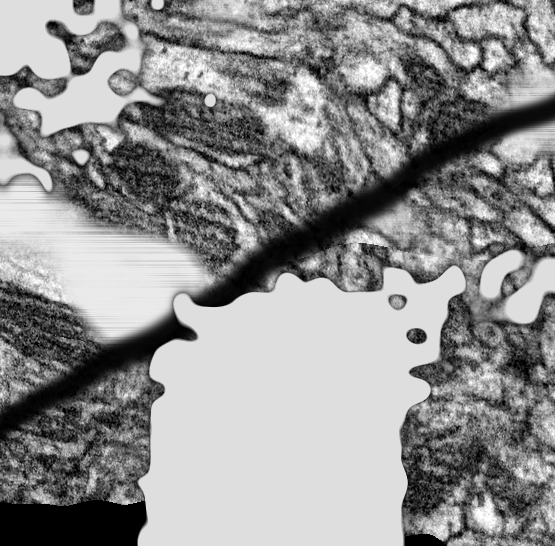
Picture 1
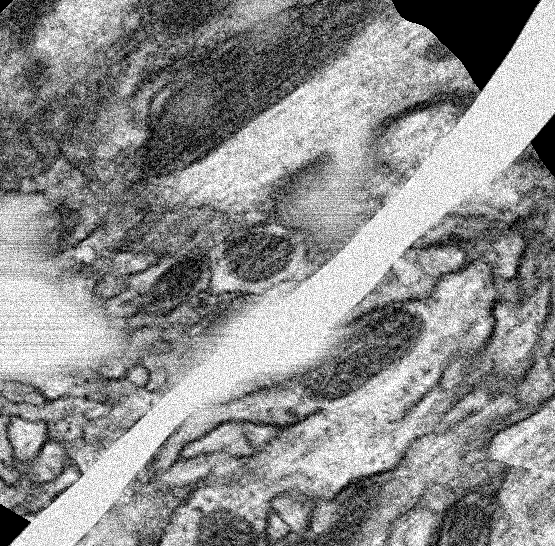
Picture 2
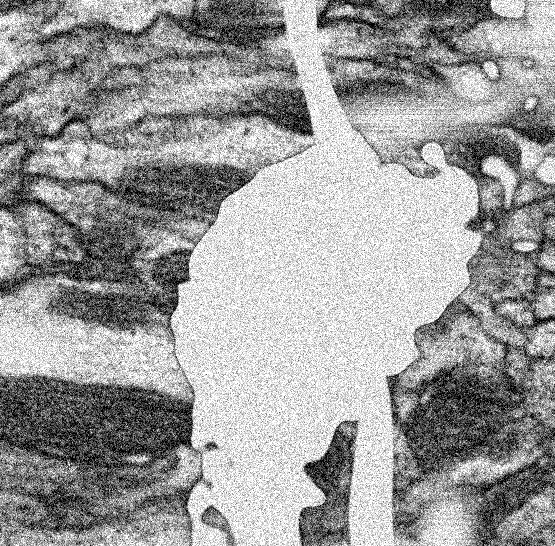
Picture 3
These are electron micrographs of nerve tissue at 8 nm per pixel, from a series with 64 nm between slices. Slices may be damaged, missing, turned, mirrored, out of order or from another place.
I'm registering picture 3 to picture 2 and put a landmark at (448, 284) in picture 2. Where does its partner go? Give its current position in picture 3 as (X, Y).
(68, 177)

